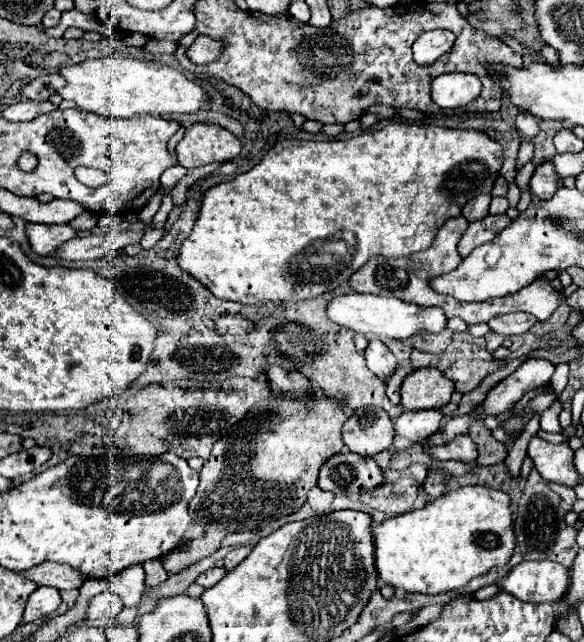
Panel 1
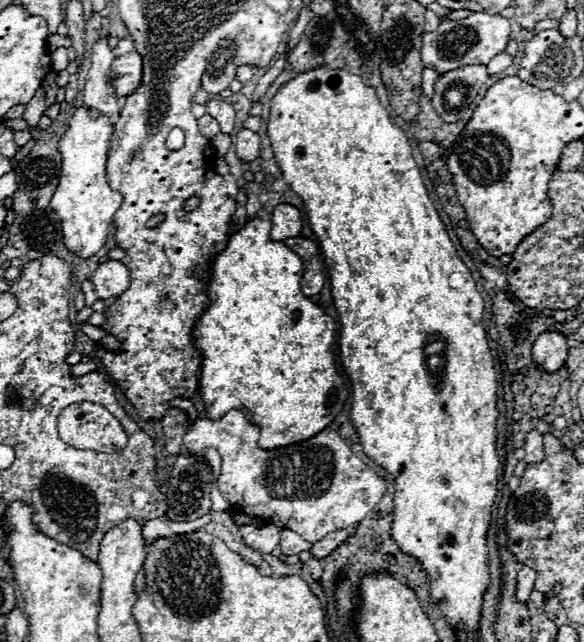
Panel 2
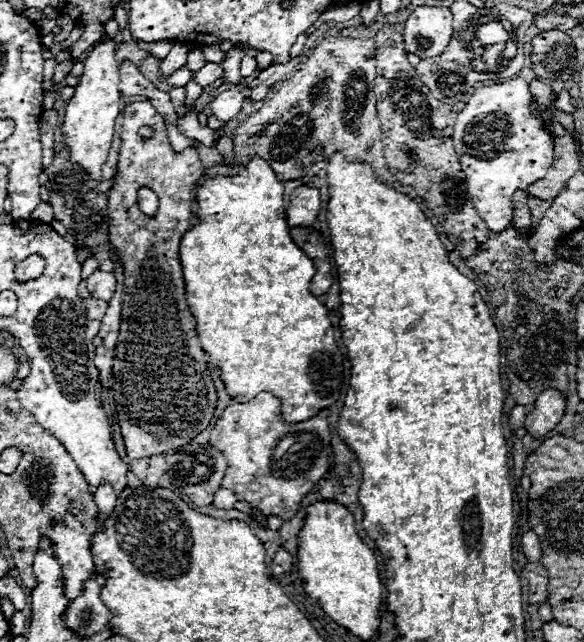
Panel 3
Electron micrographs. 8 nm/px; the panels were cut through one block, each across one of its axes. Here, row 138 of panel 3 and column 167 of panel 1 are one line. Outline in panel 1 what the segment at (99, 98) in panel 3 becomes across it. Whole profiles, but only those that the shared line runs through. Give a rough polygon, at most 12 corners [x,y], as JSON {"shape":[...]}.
{"shape":[[118,54],[60,70],[58,90],[106,118],[198,112],[206,90]]}

